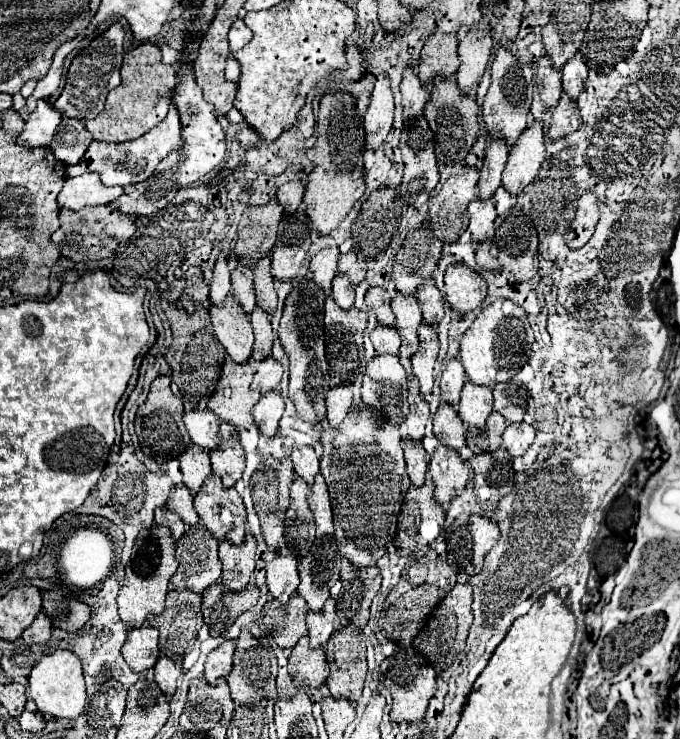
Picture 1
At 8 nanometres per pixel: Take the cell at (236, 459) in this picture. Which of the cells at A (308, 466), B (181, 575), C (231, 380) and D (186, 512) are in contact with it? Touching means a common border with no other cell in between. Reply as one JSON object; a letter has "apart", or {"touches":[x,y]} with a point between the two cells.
{"A":"apart","B":"apart","C":{"touches":[230,425]},"D":"apart"}

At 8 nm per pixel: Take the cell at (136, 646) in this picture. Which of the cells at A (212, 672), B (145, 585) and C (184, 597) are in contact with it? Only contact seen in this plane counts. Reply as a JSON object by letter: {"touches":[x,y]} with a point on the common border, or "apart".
{"A":"apart","B":{"touches":[136,628]},"C":{"touches":[158,636]}}

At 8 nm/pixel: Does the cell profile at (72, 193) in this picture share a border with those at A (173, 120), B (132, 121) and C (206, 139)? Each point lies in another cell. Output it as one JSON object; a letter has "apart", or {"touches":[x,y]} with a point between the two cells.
{"A":{"touches":[99,178]},"B":"apart","C":{"touches":[118,196]}}

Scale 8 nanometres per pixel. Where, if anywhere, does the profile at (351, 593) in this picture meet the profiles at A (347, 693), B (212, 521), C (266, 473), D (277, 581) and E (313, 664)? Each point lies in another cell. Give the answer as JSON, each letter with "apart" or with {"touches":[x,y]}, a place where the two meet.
{"A":{"touches":[351,626]},"B":"apart","C":"apart","D":"apart","E":"apart"}

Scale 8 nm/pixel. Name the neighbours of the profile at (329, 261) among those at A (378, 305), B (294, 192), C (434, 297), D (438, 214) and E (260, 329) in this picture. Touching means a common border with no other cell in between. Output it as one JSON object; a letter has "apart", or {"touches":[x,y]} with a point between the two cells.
{"A":"apart","B":"apart","C":"apart","D":"apart","E":"apart"}

